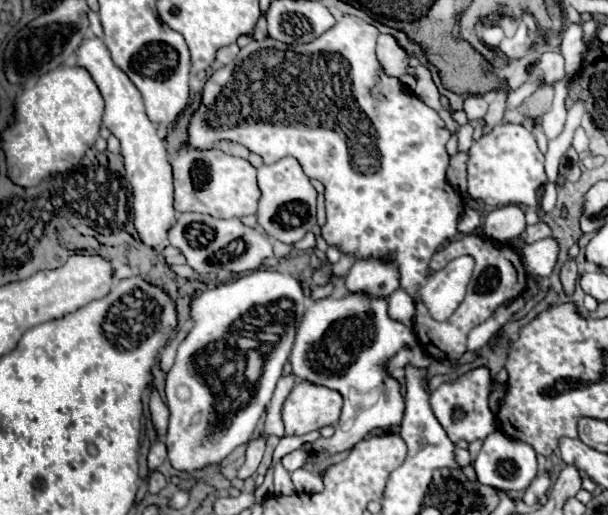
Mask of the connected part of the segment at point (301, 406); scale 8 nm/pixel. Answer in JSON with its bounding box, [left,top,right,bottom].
[282,381,342,435]

